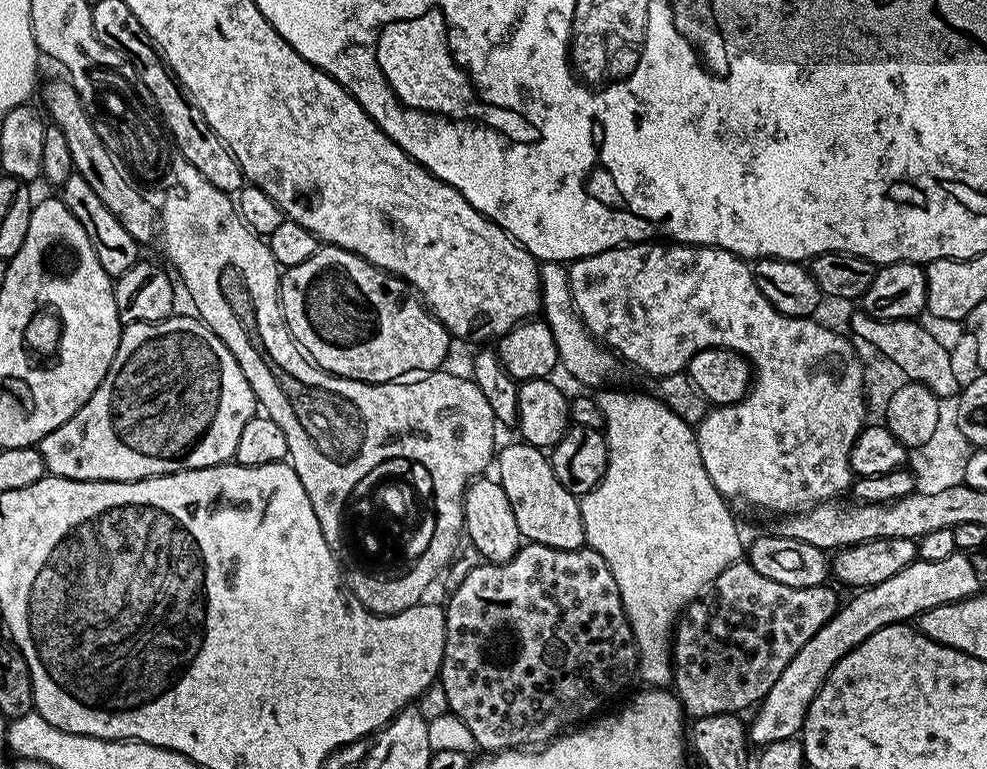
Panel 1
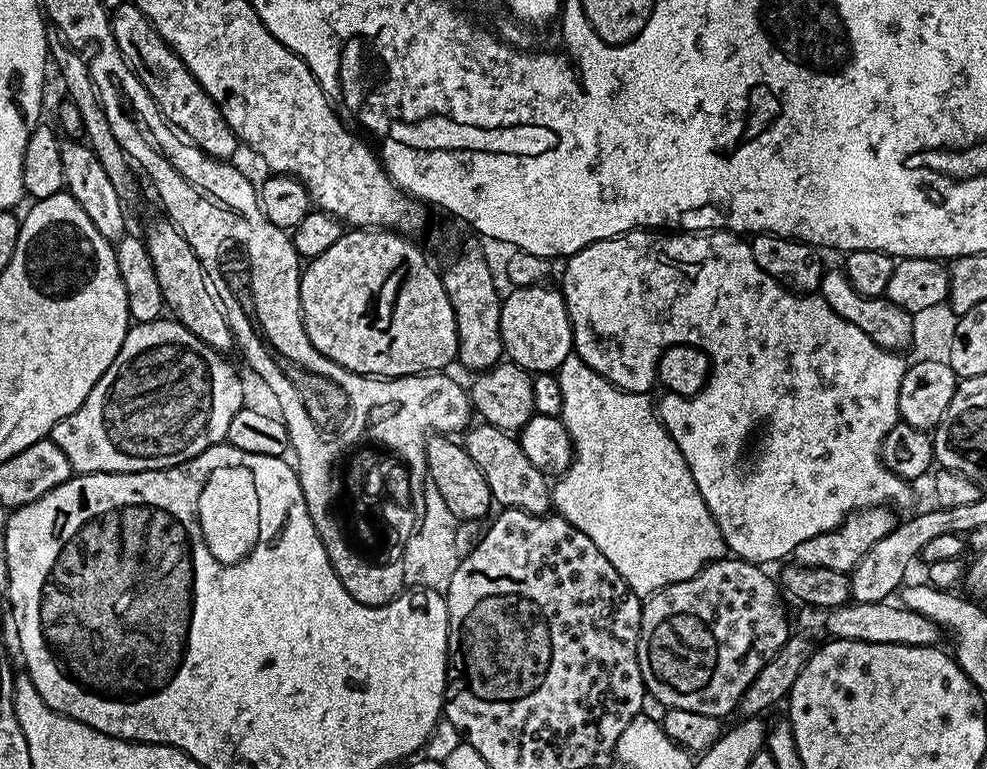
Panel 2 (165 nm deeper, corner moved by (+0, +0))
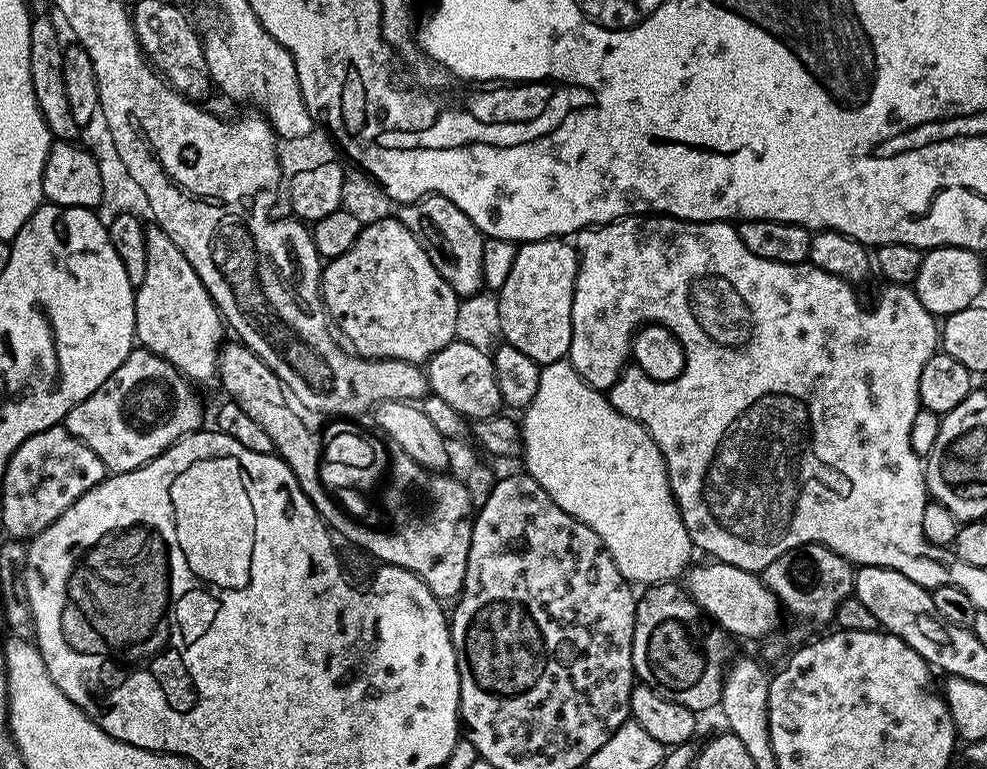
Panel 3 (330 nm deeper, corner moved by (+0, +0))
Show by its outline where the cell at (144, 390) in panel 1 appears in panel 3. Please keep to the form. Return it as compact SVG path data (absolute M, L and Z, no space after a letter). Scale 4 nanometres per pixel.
M136 346L126 362L90 398L68 412L62 424L78 442L86 442L102 458L109 473L129 472L158 458L183 436L201 431L204 408L195 390L188 377L173 364L143 346Z

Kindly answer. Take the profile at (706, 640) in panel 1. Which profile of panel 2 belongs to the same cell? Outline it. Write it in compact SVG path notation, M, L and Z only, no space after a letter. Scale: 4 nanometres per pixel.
M721 558L712 561L694 578L674 582L670 586L652 593L643 601L640 609L640 633L638 634L638 666L642 670L644 691L651 699L653 696L658 703L664 704L665 709L690 710L694 714L710 714L727 718L728 715L731 717L735 713L742 694L746 694L750 682L754 682L754 678L758 678L758 670L762 670L762 666L766 666L766 662L770 662L770 658L774 658L774 654L778 654L778 650L782 650L782 646L788 641L790 635L788 616L784 613L783 602L780 601L781 589L778 587L777 581L773 577L771 580L764 572L767 571L761 565L751 564L749 560Z

